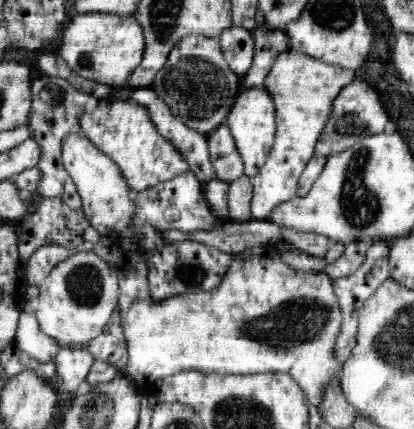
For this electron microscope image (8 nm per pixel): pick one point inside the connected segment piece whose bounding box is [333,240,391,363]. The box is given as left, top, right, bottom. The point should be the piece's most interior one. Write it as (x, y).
(352, 291)

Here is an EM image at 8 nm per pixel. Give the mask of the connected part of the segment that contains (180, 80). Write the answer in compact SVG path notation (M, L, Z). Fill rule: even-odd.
M189 35L170 52L165 66L150 88L166 101L170 111L182 123L207 136L225 122L235 98L241 91L241 77L233 73L225 61L218 37Z

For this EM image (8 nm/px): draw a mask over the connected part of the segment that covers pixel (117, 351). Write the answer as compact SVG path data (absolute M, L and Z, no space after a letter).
M119 305L114 310L109 324L94 341L90 342L87 349L95 360L102 360L123 371L127 363L127 348L118 308Z

